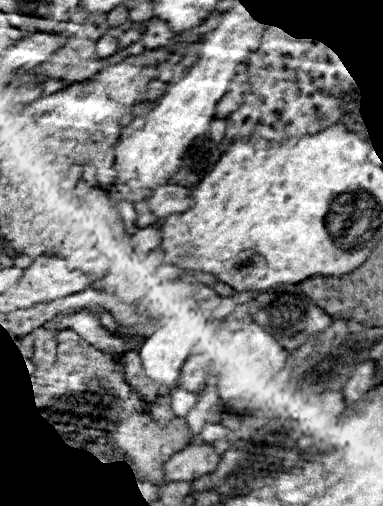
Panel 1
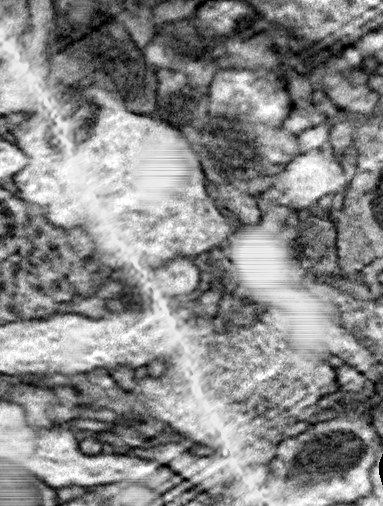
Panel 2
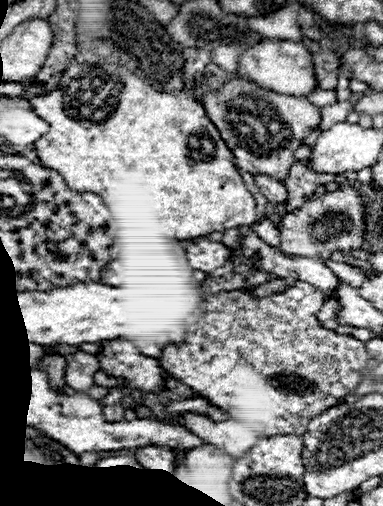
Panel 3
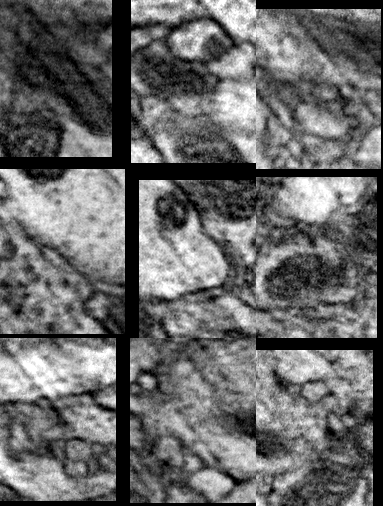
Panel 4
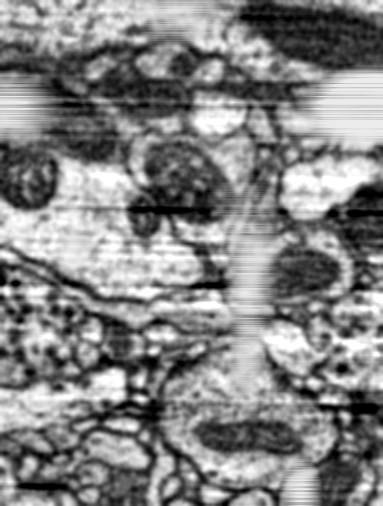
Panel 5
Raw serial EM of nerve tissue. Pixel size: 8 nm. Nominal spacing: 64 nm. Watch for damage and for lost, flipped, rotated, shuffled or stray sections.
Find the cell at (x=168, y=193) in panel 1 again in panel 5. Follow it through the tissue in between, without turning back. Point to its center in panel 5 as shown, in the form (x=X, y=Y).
(x=157, y=334)

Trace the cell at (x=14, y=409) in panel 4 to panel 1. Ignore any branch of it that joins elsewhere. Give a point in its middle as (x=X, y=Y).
(x=157, y=34)

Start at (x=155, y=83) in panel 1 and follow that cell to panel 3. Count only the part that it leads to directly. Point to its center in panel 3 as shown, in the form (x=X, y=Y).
(x=147, y=348)

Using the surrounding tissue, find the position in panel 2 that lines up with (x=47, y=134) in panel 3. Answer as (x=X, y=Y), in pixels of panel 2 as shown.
(x=30, y=167)

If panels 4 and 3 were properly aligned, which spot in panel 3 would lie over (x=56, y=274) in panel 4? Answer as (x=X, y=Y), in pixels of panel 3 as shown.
(x=96, y=219)

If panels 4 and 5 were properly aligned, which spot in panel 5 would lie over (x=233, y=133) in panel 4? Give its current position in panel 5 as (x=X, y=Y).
(x=208, y=149)

